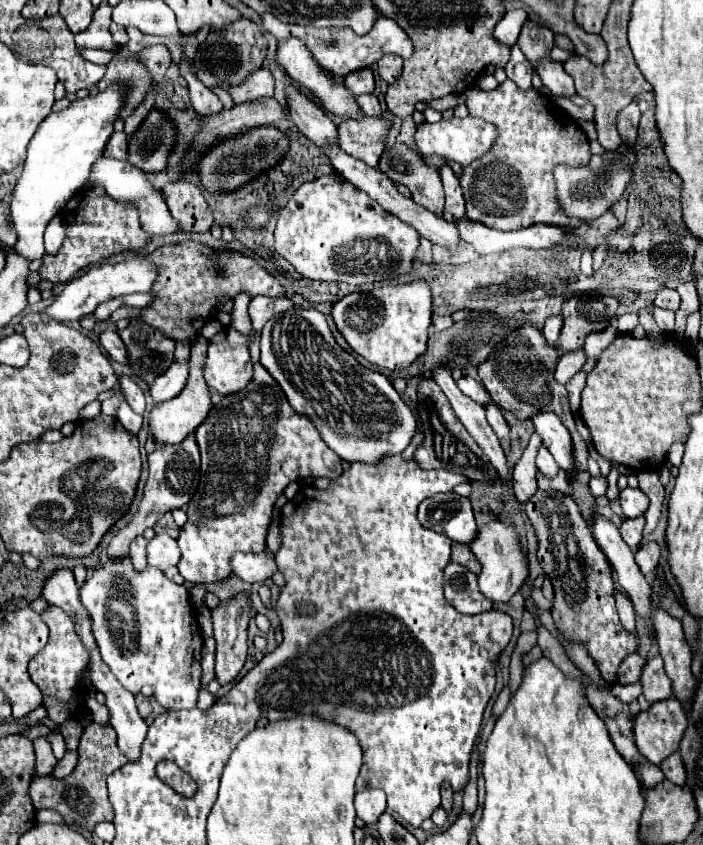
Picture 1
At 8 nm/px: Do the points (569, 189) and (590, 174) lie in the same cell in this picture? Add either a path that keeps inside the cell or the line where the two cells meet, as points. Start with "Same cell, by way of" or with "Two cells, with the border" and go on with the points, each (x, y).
Same cell, by way of (573, 179)

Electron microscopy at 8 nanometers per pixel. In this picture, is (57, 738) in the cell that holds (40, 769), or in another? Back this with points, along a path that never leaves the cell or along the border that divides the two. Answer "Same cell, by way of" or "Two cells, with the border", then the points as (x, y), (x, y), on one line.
Two cells, with the border (47, 736), (49, 737), (50, 744), (52, 746), (52, 752), (54, 753), (54, 756), (57, 758), (58, 761)

